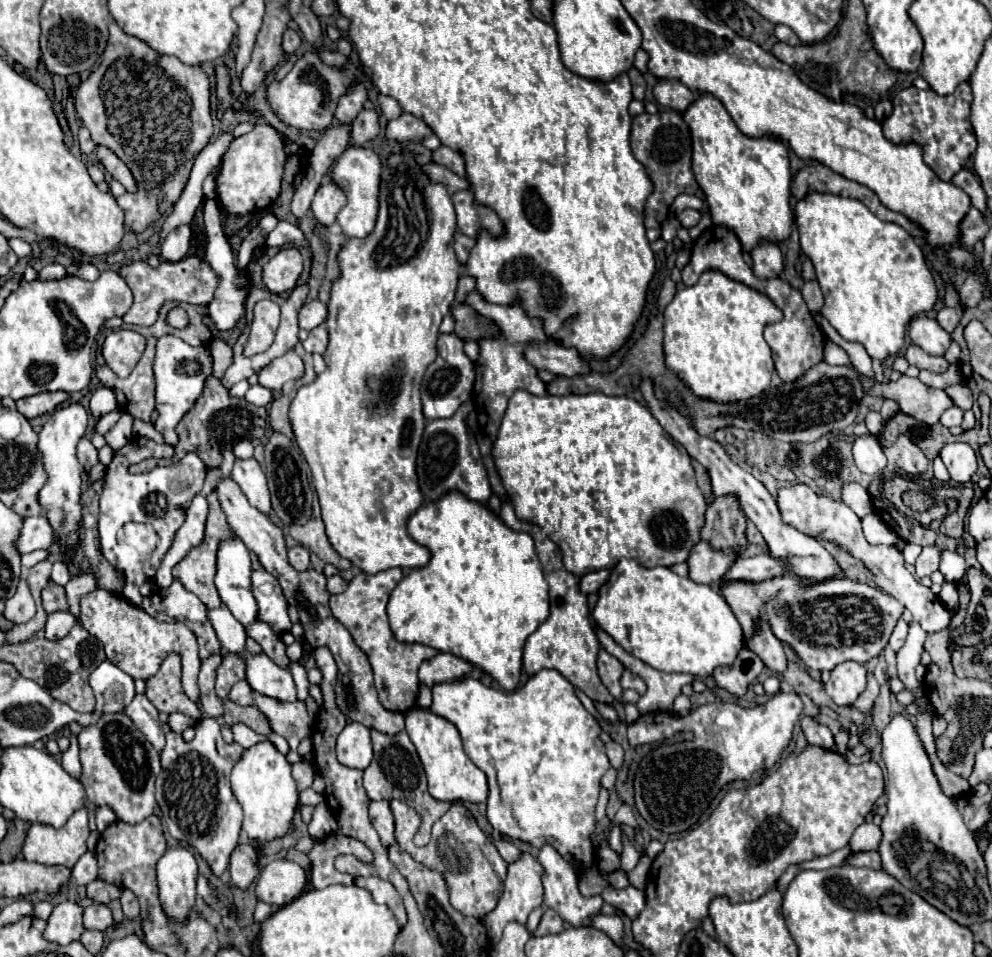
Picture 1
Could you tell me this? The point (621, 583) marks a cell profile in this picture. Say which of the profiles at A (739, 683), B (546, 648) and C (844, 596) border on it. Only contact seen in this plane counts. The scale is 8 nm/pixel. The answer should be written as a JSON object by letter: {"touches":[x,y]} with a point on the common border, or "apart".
{"A":{"touches":[728,664]},"B":{"touches":[591,619]},"C":{"touches":[732,613]}}

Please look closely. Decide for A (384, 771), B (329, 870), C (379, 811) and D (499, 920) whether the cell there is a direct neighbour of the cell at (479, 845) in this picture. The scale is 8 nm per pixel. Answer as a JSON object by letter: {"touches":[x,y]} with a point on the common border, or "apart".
{"A":{"touches":[421,820]},"B":"apart","C":{"touches":[393,820]},"D":{"touches":[501,895]}}

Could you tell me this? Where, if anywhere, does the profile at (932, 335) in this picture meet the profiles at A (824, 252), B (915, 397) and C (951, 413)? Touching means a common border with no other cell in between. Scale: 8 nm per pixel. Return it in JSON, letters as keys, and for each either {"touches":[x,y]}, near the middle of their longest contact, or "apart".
{"A":{"touches":[910,322]},"B":"apart","C":"apart"}

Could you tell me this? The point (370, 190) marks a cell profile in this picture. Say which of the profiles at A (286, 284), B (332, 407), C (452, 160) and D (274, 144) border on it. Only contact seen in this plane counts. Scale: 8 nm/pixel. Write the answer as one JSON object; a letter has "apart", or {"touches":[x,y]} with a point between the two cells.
{"A":"apart","B":{"touches":[377,211]},"C":"apart","D":"apart"}

